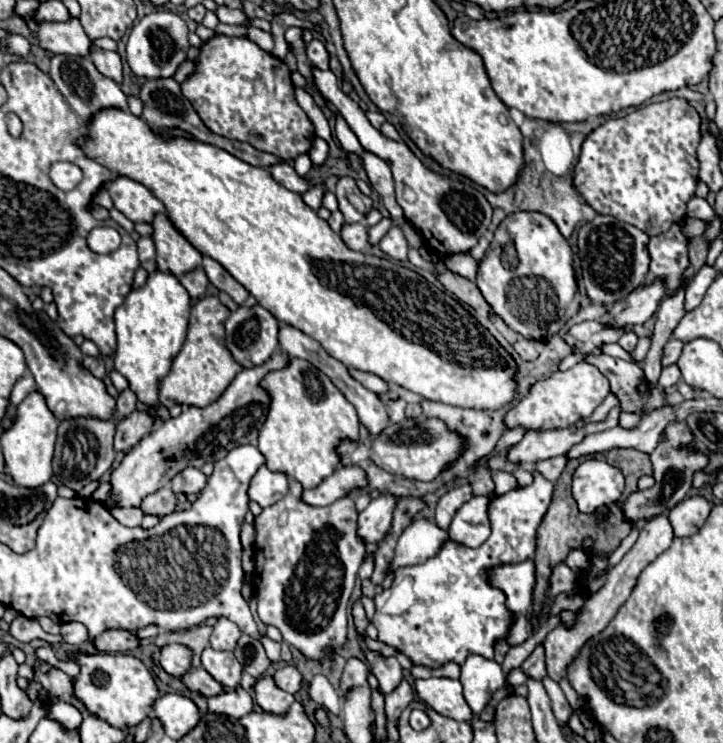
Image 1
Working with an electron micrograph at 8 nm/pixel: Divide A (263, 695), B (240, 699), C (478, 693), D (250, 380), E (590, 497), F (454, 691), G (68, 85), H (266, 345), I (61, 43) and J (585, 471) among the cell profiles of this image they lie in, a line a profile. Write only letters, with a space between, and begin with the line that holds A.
A
B
C
D
E J
F
G
H
I

